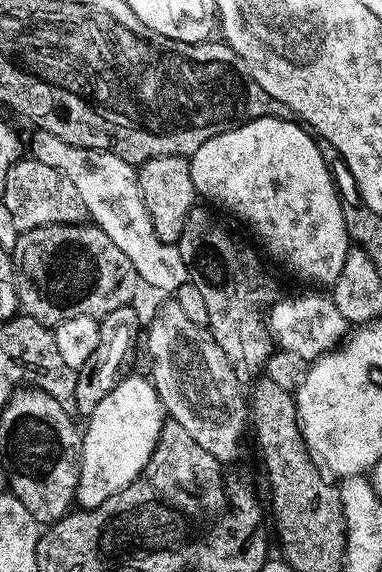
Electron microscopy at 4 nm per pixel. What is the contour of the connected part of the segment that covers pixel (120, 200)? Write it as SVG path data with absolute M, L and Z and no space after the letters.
M36 131L34 135L30 155L37 162L45 162L45 166L53 166L53 170L61 170L61 174L73 182L77 194L81 194L90 223L109 234L110 240L125 253L125 258L133 262L133 270L137 270L146 287L148 284L159 292L167 292L163 294L174 294L182 284L188 283L185 258L181 258L178 247L161 242L153 230L149 210L145 210L141 198L136 165L125 162L125 158L117 158L112 152L73 146L48 132Z

